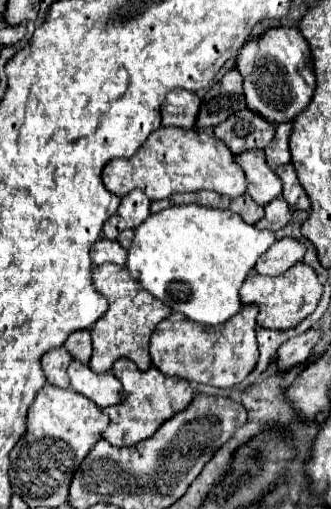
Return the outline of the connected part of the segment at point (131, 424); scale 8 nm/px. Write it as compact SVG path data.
M120 358L114 362L112 374L124 386L124 400L116 406L104 408L110 416L110 424L104 430L102 438L108 440L112 446L134 446L140 440L150 438L170 416L184 410L192 402L192 388L190 382L184 378L166 378L160 370L150 366L146 372L138 370L136 364L128 358Z

